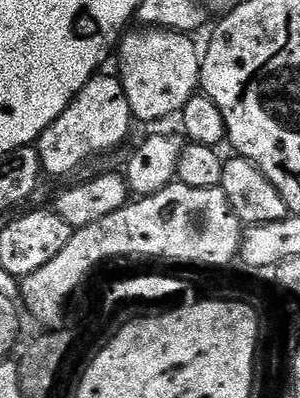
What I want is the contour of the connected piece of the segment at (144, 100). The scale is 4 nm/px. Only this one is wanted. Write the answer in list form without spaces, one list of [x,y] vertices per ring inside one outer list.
[[[144,25],[138,26],[136,28],[138,31],[133,31],[134,29],[126,30],[125,34],[121,37],[121,42],[117,44],[115,48],[115,60],[117,59],[116,70],[119,72],[119,78],[121,84],[123,85],[123,93],[127,93],[127,101],[131,105],[131,113],[133,114],[134,120],[140,121],[141,119],[145,123],[157,123],[160,119],[169,119],[176,116],[185,106],[187,101],[191,101],[193,95],[198,94],[199,84],[201,82],[201,57],[202,52],[199,47],[196,47],[192,43],[190,36],[183,31],[170,31],[167,27],[147,27]]]

